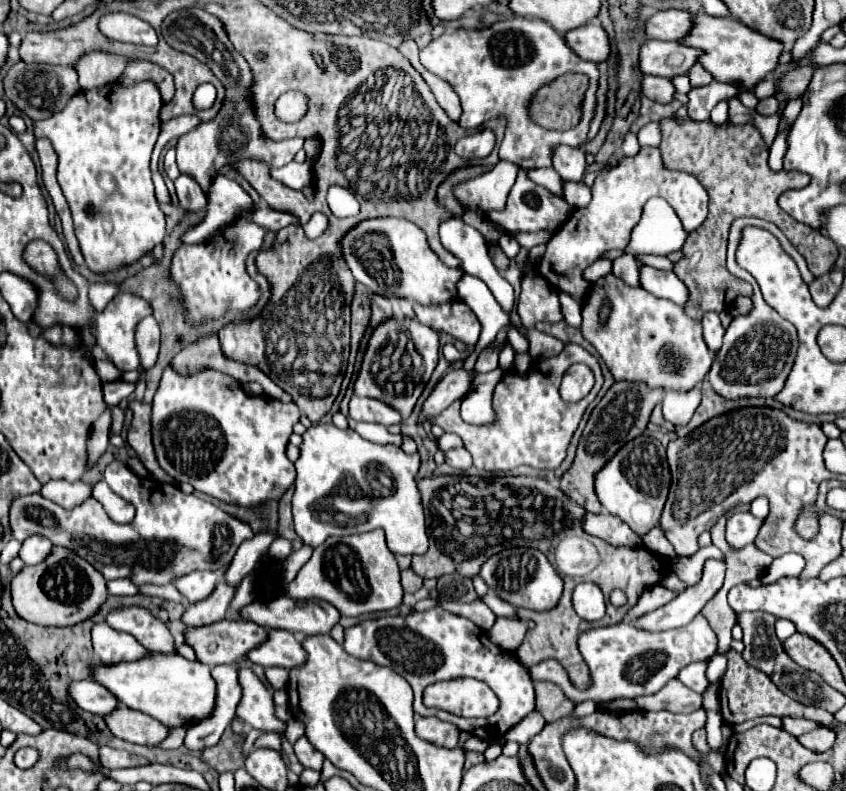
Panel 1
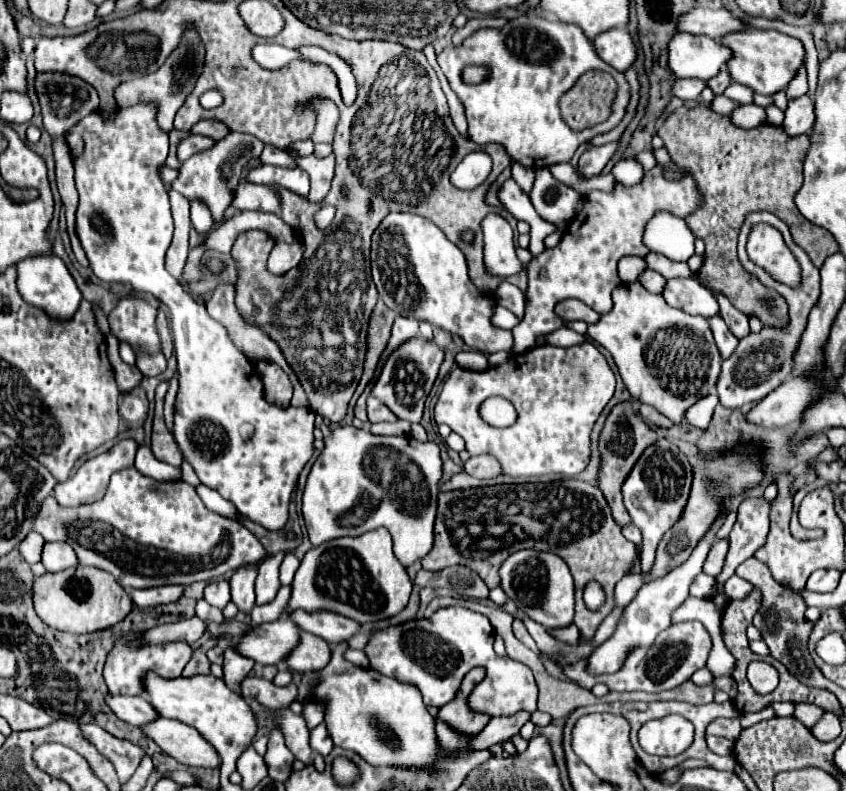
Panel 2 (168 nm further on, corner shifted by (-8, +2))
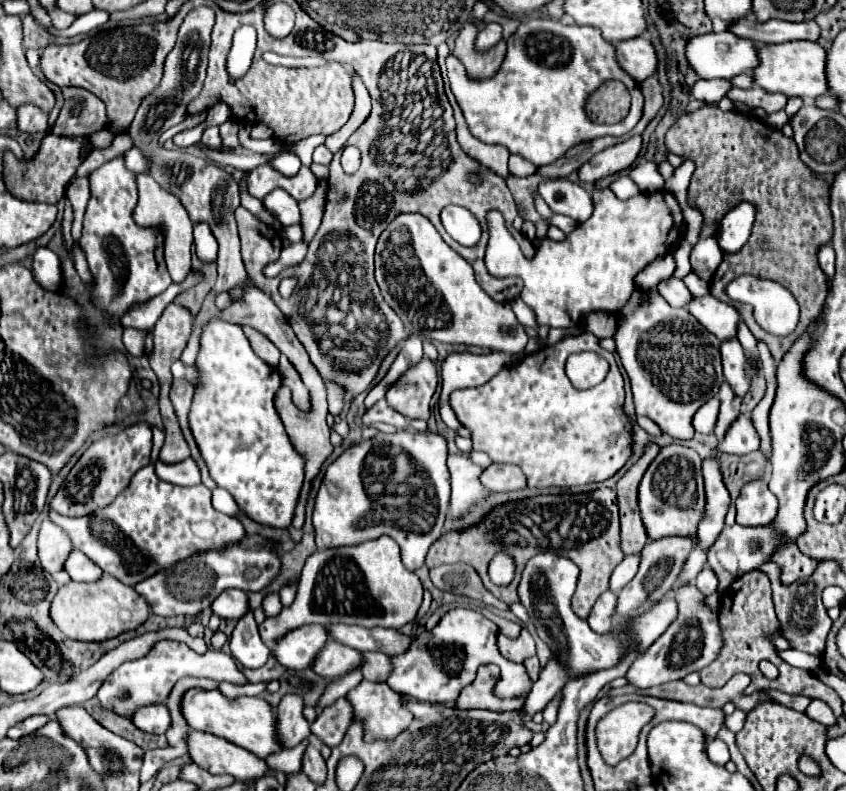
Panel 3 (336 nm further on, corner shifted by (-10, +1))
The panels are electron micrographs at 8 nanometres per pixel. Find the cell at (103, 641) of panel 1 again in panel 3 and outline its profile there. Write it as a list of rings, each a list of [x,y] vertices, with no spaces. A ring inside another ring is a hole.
[[[159,640],[149,654],[137,660],[123,662],[117,670],[113,670],[107,680],[101,684],[97,692],[97,700],[105,710],[113,710],[123,718],[133,718],[139,706],[161,704],[171,694],[177,680],[191,676],[191,678],[211,678],[215,682],[233,682],[233,684],[247,684],[245,674],[239,670],[233,656],[221,650],[209,650],[207,654],[197,654],[187,644],[175,640]]]

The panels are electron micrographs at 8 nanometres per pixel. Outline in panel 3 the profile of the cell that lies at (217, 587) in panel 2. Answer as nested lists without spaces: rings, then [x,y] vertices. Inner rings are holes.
[[[225,590],[215,602],[213,612],[221,618],[233,618],[239,620],[243,614],[249,612],[249,598],[243,590]]]

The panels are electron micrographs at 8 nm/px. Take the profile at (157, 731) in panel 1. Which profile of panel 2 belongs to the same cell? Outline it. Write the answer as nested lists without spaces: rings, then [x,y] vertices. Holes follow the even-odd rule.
[[[157,717],[157,721],[143,725],[141,731],[183,765],[215,767],[221,763],[215,747],[209,745],[193,727],[183,725],[181,721]]]

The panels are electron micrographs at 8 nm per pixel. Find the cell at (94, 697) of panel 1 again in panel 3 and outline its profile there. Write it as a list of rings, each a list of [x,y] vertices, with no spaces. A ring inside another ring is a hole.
[[[155,704],[155,706],[143,706],[135,712],[133,724],[149,734],[165,734],[167,728],[171,726],[171,716],[165,704]]]

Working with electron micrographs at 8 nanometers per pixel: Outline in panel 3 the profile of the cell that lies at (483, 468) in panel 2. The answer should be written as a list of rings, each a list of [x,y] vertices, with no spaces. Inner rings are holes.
[[[491,464],[485,468],[481,482],[493,490],[493,492],[511,492],[511,490],[521,490],[527,486],[527,476],[521,472],[519,466],[515,464]]]

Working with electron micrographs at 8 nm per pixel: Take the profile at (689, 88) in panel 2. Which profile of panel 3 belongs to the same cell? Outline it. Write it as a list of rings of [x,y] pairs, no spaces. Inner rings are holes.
[[[699,80],[693,90],[691,96],[697,100],[703,100],[707,104],[715,104],[721,98],[727,96],[727,90],[731,90],[733,84],[729,80]]]

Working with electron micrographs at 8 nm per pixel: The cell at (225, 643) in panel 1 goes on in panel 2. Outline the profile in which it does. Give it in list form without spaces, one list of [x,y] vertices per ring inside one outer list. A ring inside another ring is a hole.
[[[279,617],[271,623],[253,625],[253,629],[233,641],[233,647],[255,663],[275,665],[291,653],[299,641],[299,633],[301,631],[291,619]]]

